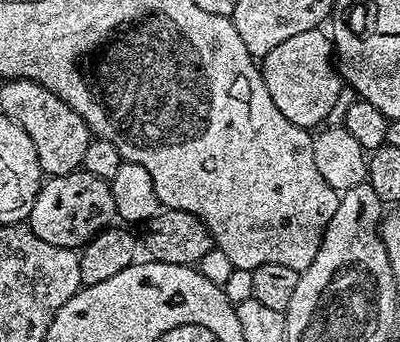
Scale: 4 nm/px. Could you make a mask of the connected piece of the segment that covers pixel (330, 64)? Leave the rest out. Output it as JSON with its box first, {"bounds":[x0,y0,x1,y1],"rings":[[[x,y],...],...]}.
{"bounds":[260,29,344,129],"rings":[[[315,29],[288,37],[288,41],[276,45],[276,49],[261,60],[260,66],[264,85],[268,85],[268,97],[276,101],[276,109],[280,109],[288,121],[307,129],[325,124],[344,86],[338,74],[332,40],[325,30]]]}

